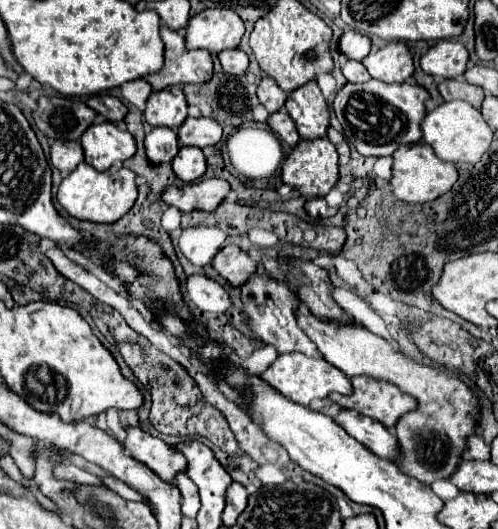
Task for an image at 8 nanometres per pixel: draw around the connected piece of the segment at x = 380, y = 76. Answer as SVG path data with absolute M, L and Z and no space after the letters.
M390 42L374 54L368 54L362 64L368 74L382 82L406 82L412 78L414 64L404 42Z

